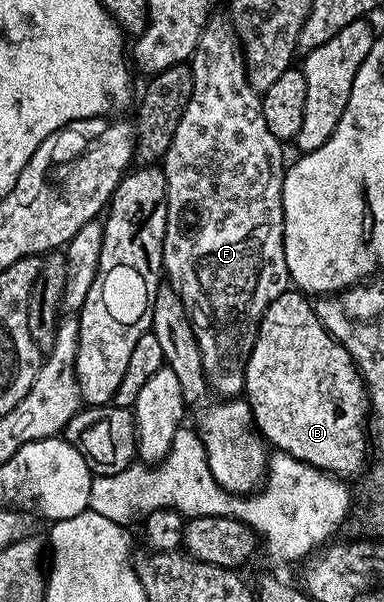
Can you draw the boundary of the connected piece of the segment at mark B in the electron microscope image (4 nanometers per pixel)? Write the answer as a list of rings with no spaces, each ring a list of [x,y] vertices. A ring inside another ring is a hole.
[[[287,291],[264,311],[262,322],[258,325],[256,343],[246,361],[244,393],[250,402],[258,432],[275,450],[323,469],[325,473],[333,473],[339,479],[351,479],[368,465],[366,385],[341,341],[322,326],[317,308],[305,300],[309,301],[301,292]]]

